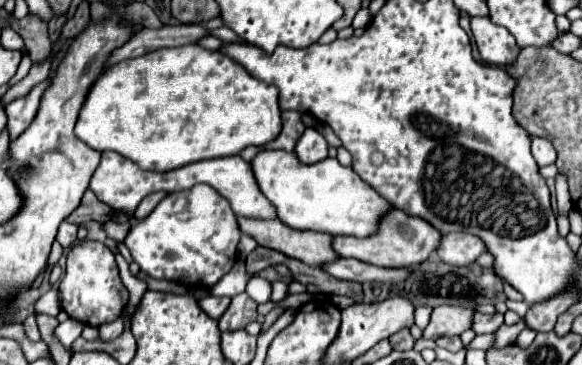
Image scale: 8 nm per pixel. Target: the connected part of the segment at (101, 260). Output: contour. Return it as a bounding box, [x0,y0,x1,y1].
[58,241,128,327]

